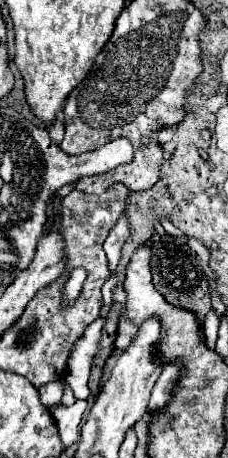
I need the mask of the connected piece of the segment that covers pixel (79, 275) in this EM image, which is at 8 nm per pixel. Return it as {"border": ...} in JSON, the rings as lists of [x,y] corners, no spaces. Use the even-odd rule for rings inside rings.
{"border":[[[76,267],[70,273],[70,277],[62,289],[62,309],[68,309],[68,307],[72,307],[72,303],[76,303],[84,281],[86,281],[86,271],[82,267]]]}

